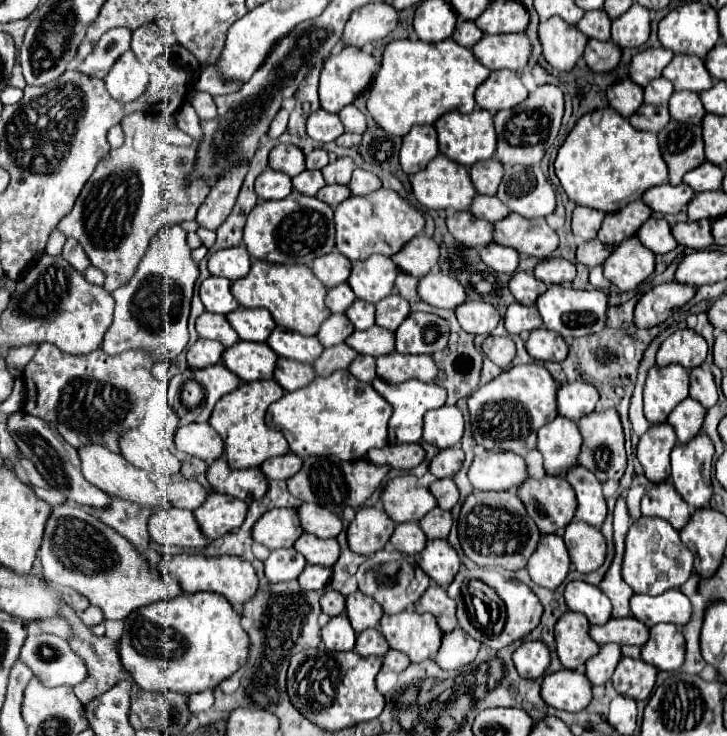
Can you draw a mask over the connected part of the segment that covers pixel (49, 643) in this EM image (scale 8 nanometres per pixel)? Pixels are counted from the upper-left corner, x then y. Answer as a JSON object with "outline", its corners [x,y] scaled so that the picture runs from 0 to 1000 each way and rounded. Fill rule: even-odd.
{"outline":[[[66,860],[39,863],[28,895],[63,933],[107,931],[121,917],[116,898],[99,887],[94,874],[85,865]]]}

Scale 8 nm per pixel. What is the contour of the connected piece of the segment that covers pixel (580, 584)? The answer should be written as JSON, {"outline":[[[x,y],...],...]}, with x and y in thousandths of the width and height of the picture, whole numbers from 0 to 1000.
{"outline":[[[784,789],[776,800],[776,814],[781,827],[803,833],[814,849],[831,849],[839,841],[839,814],[806,789]]]}

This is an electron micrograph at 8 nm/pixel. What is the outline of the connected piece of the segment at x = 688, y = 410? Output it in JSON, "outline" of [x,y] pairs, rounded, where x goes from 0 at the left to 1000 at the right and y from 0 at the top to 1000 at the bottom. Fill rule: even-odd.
{"outline":[[[944,539],[933,553],[927,553],[919,575],[927,580],[933,599],[946,602],[966,583],[968,564],[971,564],[971,556],[966,553],[966,548]]]}

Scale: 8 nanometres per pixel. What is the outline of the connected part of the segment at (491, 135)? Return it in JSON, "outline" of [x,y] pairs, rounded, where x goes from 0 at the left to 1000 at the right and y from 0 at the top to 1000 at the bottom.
{"outline":[[[652,148],[649,154],[630,154],[630,151],[619,151],[613,156],[608,156],[600,167],[597,167],[600,178],[602,178],[602,205],[613,213],[619,213],[622,219],[649,227],[657,219],[674,216],[680,211],[682,202],[682,178],[680,178],[680,167],[677,167],[677,156],[669,148]]]}

